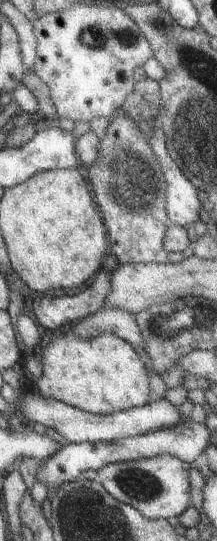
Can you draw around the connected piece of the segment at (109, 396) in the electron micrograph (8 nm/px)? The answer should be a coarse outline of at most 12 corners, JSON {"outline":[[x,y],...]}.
{"outline":[[69,330],[42,355],[42,394],[101,415],[150,400],[131,342]]}

